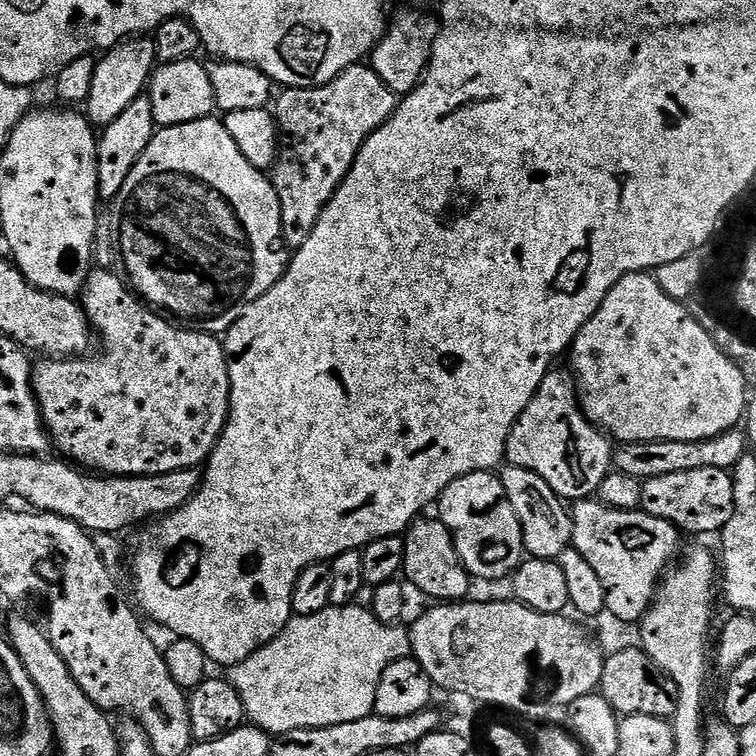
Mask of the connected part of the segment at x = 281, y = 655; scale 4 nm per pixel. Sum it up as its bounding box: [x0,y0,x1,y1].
[230,606,412,738]

